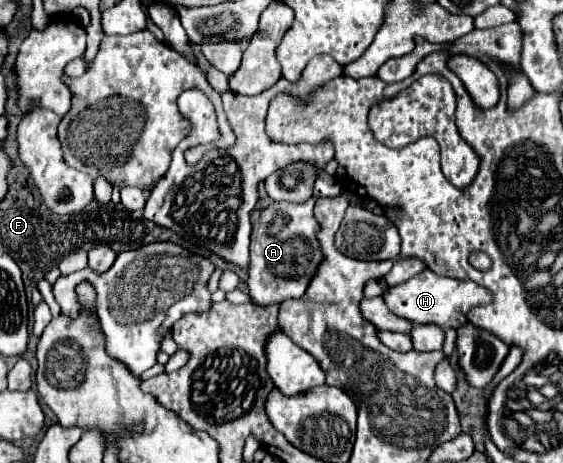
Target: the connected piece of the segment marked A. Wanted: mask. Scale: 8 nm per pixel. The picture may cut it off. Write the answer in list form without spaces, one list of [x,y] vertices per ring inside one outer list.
[[[316,198],[300,204],[272,202],[266,210],[254,216],[248,268],[248,288],[252,302],[268,306],[274,302],[284,302],[286,298],[300,298],[302,292],[306,292],[322,258],[316,240],[318,224],[312,216],[314,202]]]

